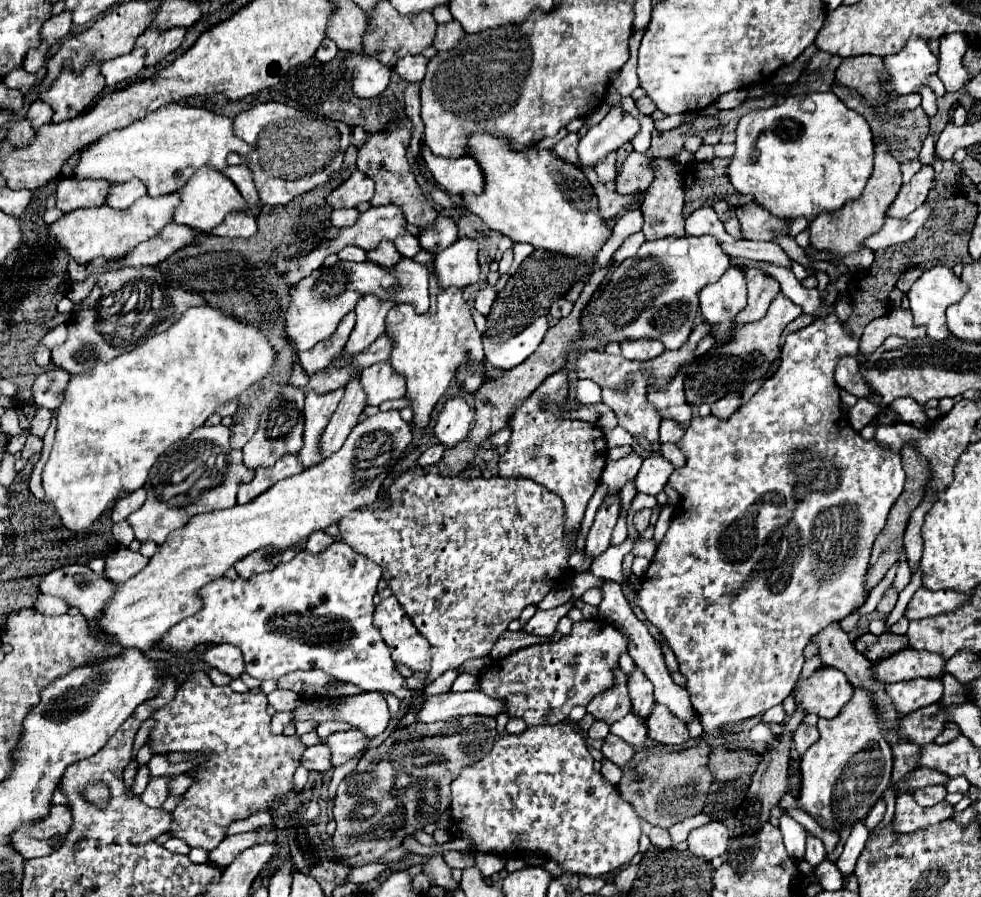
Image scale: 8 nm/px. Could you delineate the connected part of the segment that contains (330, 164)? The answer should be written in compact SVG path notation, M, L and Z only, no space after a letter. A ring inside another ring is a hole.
M264 102L256 104L250 110L240 112L233 119L233 132L245 142L254 147L254 150L246 156L240 154L230 154L228 164L248 164L254 180L256 180L256 190L260 194L262 204L278 206L278 204L288 204L292 198L328 182L332 174L336 174L342 168L342 158L346 148L350 146L350 126L344 122L328 120L328 118L296 118L295 108L280 102ZM260 132L264 132L264 142L258 140Z

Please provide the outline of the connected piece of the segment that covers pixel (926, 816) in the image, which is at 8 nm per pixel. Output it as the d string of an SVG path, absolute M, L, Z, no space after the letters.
M900 794L896 798L896 814L894 814L892 826L896 832L916 832L930 824L948 820L952 812L954 808L946 800L938 802L932 808L922 808L916 804L916 800L910 794Z

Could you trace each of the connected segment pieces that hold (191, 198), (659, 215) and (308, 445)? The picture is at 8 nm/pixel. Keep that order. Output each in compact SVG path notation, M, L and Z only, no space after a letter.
M200 168L198 172L194 172L194 176L188 180L188 184L184 184L180 190L180 204L174 210L174 222L178 224L186 224L192 226L200 232L210 232L214 226L218 226L226 214L236 212L236 210L248 210L248 204L244 202L242 194L238 192L238 188L234 186L234 182L230 178L226 178L220 170L216 168Z
M654 158L650 160L650 168L654 168L654 180L646 190L642 200L642 214L644 214L644 236L646 240L658 240L666 236L686 236L684 232L684 188L682 188L682 166L676 164L672 158Z
M336 388L334 392L318 394L308 392L306 394L306 406L304 406L304 448L298 452L304 468L310 468L312 464L320 462L320 450L318 450L318 438L324 432L330 416L334 414L340 398L344 394L344 388Z

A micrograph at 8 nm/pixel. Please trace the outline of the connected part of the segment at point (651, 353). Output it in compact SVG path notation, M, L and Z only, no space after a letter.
M626 340L620 342L620 348L626 360L652 360L664 352L660 340Z

